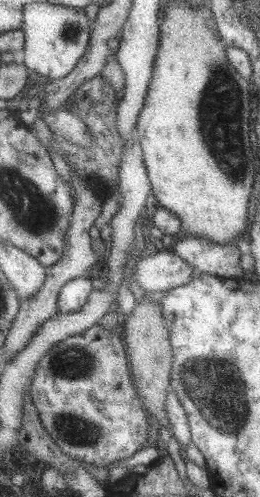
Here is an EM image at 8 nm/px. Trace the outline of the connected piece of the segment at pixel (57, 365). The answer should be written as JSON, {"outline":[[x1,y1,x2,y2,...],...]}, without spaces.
{"outline":[[94,325,88,331,56,344,38,366,36,377,32,381,32,400,45,428,65,453,78,462,106,468,114,461,136,455,148,441,150,418,146,416,145,403,136,390,129,354,124,345,120,331,108,331,102,325]]}

